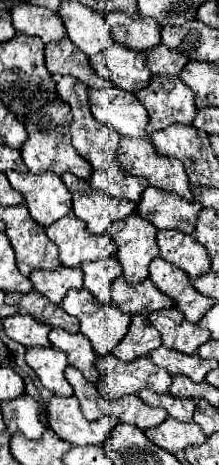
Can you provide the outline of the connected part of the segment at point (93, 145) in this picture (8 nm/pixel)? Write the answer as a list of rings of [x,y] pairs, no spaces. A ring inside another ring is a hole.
[[[59,78],[57,92],[59,92],[59,98],[71,106],[73,146],[79,152],[79,156],[83,156],[93,168],[93,174],[89,178],[91,188],[95,188],[95,190],[99,190],[107,196],[113,196],[113,198],[127,198],[131,202],[139,202],[143,190],[149,184],[147,184],[145,178],[131,176],[131,174],[123,172],[117,156],[115,156],[115,150],[119,148],[119,134],[111,126],[99,124],[99,120],[95,120],[93,114],[89,112],[89,88],[75,78]]]

